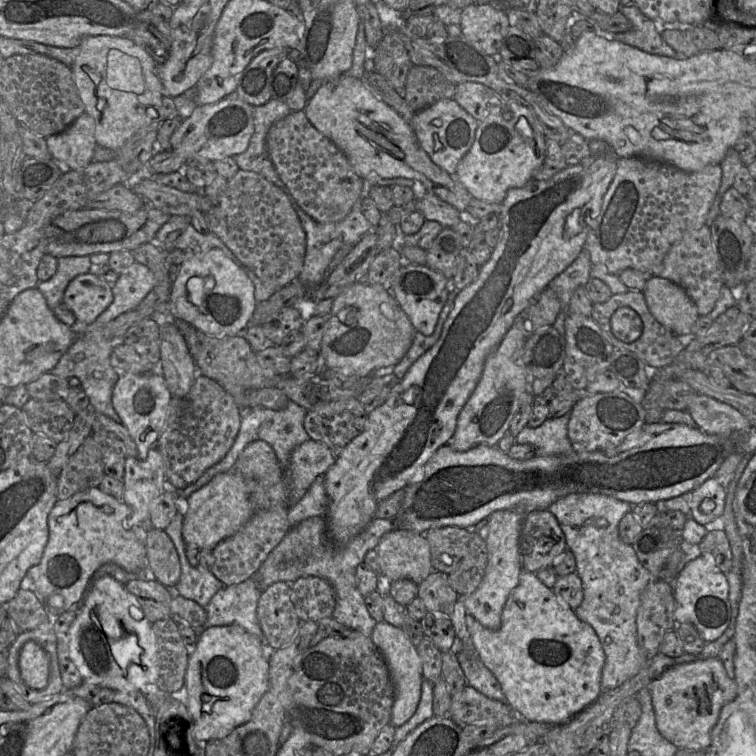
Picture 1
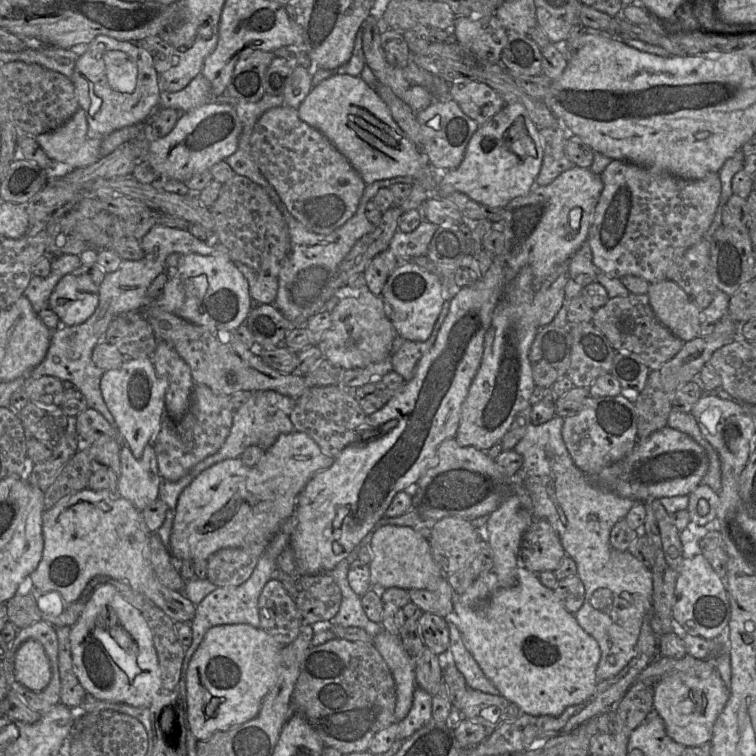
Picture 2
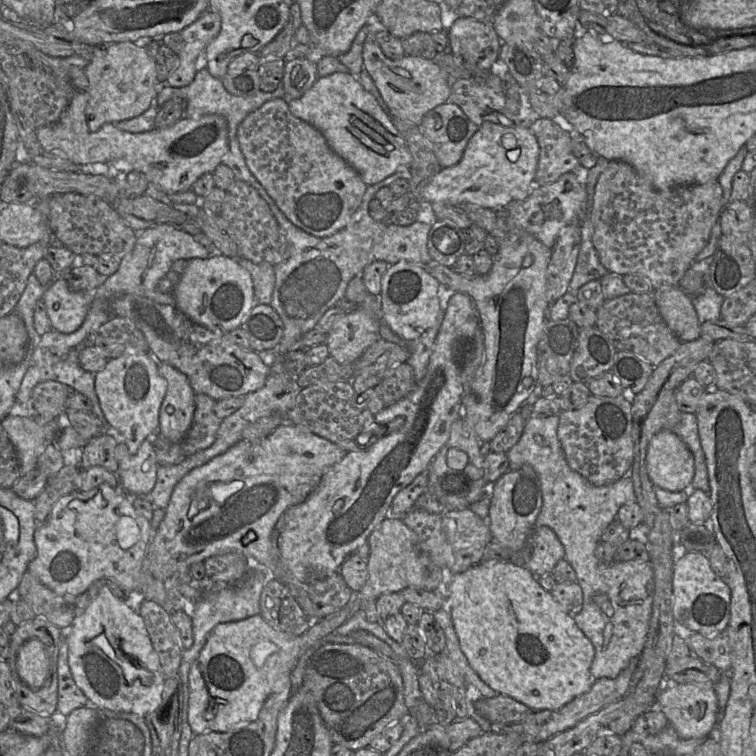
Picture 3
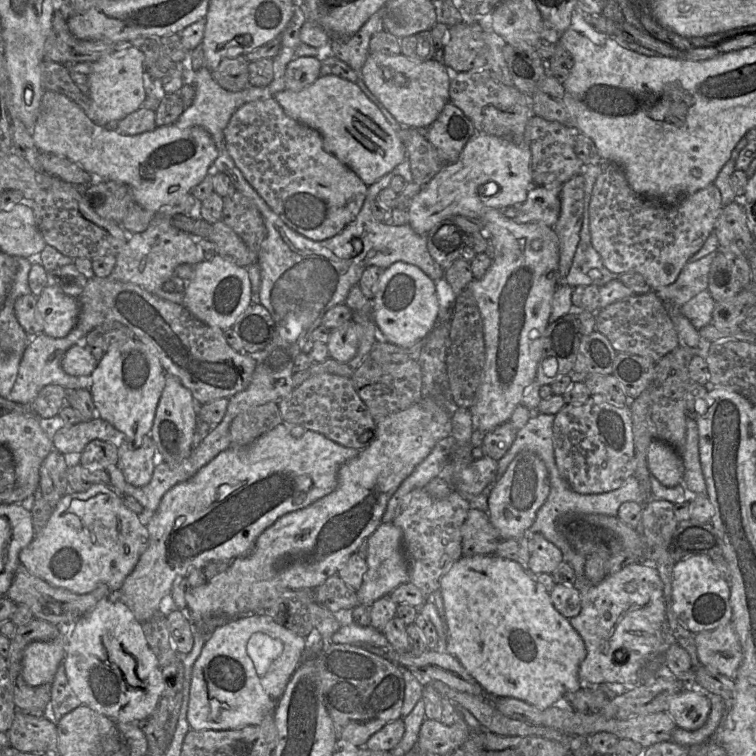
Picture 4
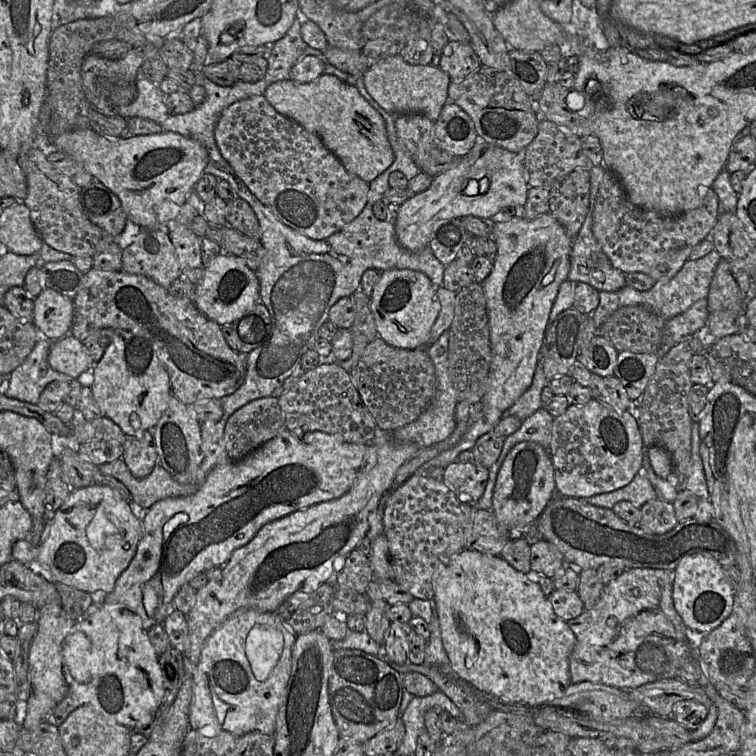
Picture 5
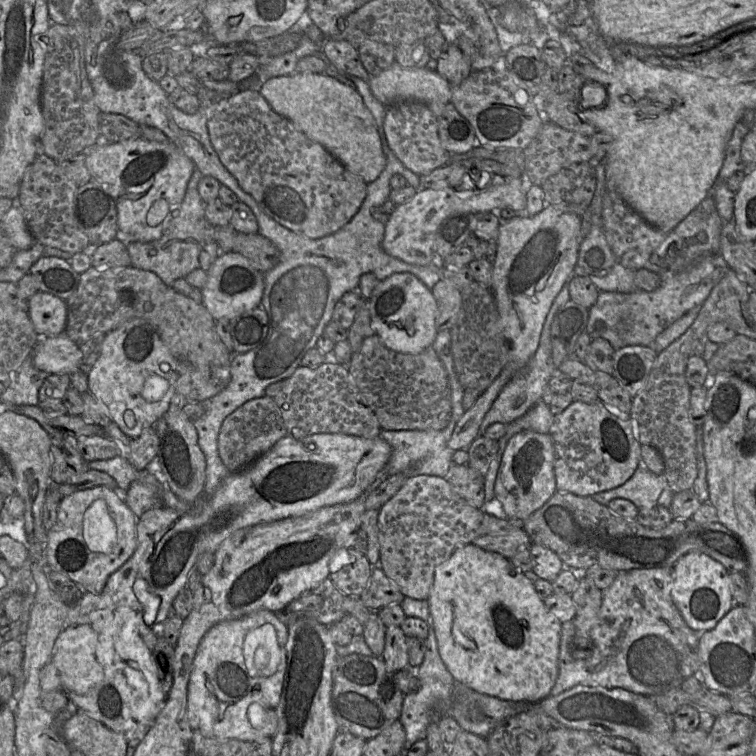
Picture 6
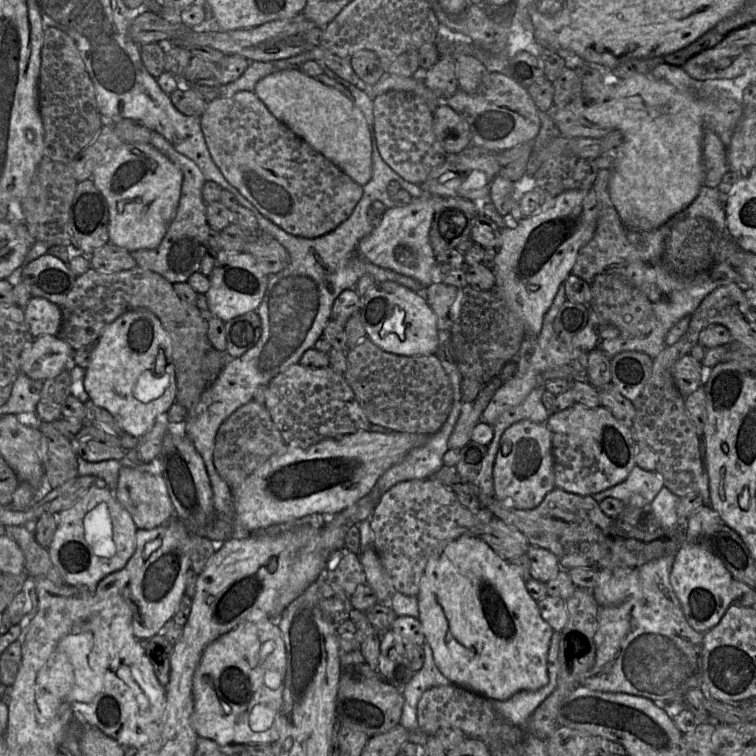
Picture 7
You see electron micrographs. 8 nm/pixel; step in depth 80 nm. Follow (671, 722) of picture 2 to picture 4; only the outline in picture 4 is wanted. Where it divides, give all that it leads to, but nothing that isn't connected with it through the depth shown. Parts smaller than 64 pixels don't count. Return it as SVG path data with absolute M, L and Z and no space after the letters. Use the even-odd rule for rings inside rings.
M685 687L668 704L668 714L676 726L687 731L695 731L703 727L710 710L711 703L708 695L692 687Z

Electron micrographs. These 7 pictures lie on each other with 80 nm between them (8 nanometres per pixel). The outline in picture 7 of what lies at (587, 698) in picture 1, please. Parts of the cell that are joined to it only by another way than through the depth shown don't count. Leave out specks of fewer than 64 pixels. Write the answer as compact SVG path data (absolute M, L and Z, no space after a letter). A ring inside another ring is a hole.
M462 535L450 541L439 552L434 552L428 559L423 576L420 580L420 590L417 596L419 603L419 617L425 640L432 648L434 661L440 672L453 684L489 700L504 701L519 692L536 691L549 682L547 672L547 654L554 630L541 617L537 602L529 595L526 589L526 581L519 571L511 567L506 560L500 557L487 543L477 536Z

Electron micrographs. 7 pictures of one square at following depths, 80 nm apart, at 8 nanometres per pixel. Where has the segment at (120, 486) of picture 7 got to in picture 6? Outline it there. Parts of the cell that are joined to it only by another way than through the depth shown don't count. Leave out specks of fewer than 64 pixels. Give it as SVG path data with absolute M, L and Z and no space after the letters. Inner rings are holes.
M150 474L130 484L124 501L137 518L154 507L165 507L161 504L160 483Z

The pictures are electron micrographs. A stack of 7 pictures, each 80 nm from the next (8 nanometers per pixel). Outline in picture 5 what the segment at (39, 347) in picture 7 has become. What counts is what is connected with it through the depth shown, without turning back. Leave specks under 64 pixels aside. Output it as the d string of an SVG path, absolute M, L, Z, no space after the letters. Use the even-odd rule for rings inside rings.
M64 336L53 341L48 354L48 363L53 370L72 378L77 378L96 364L82 342L73 336Z

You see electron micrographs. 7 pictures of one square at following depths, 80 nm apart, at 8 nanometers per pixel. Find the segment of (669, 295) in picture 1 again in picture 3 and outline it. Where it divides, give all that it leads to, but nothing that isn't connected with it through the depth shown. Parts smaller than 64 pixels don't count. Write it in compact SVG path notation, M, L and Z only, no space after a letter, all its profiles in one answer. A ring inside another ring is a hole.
M678 285L662 286L653 293L662 318L681 342L701 337L701 323L691 296Z

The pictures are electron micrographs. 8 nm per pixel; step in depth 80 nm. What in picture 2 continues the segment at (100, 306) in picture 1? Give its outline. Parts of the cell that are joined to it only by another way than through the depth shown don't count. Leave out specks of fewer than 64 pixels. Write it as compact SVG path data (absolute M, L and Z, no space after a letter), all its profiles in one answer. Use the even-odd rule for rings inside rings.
M65 275L49 298L49 308L65 326L84 324L99 304L99 286L87 275Z

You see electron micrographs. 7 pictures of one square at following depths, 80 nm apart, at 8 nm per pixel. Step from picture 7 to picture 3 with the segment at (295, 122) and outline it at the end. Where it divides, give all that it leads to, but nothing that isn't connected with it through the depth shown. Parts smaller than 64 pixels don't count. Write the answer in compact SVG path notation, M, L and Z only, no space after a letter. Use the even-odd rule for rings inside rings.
M349 72L318 77L311 89L300 98L290 100L288 107L295 117L320 131L330 149L350 165L367 186L379 183L400 167L410 169L411 154L391 117Z

